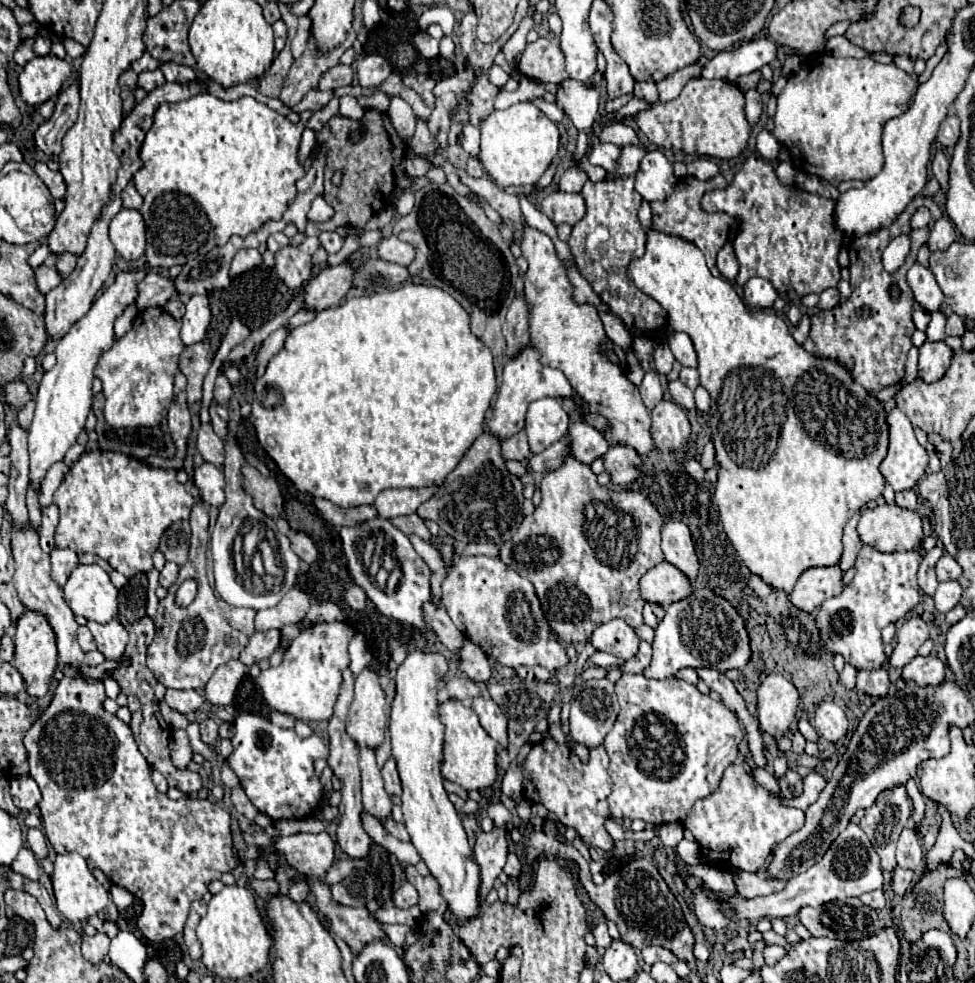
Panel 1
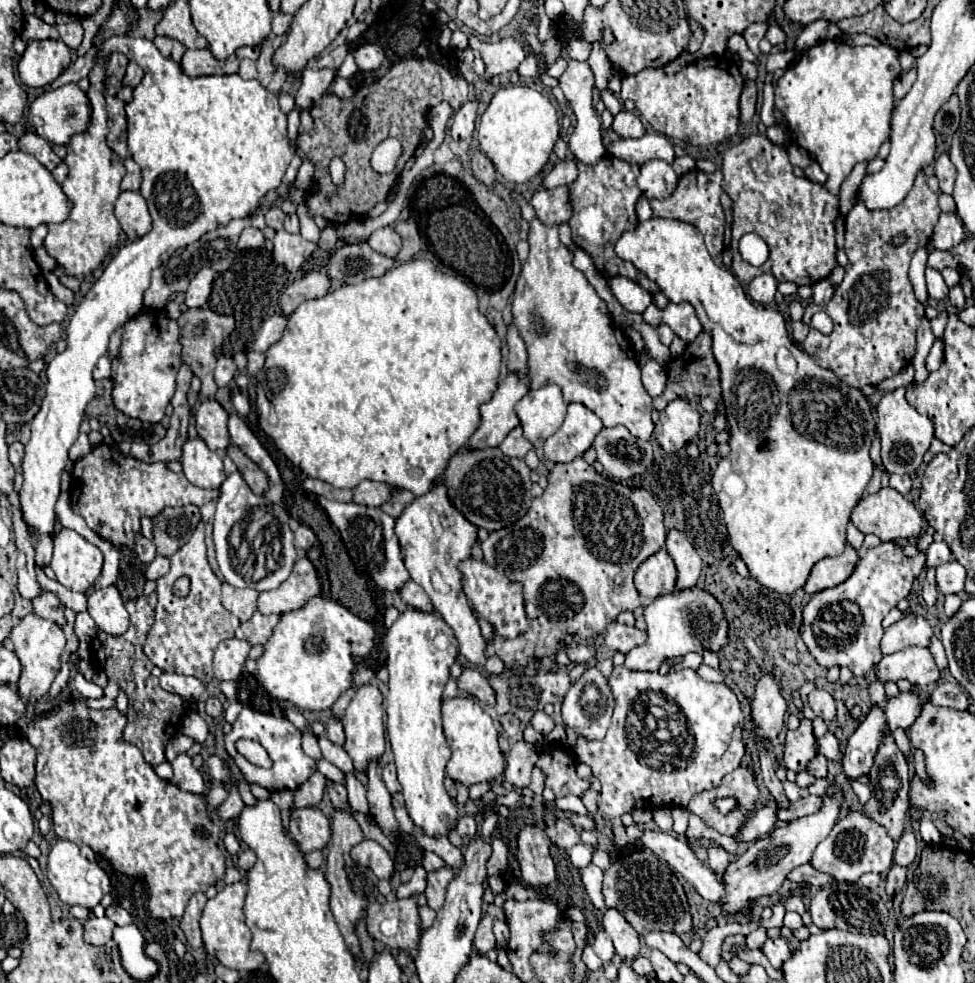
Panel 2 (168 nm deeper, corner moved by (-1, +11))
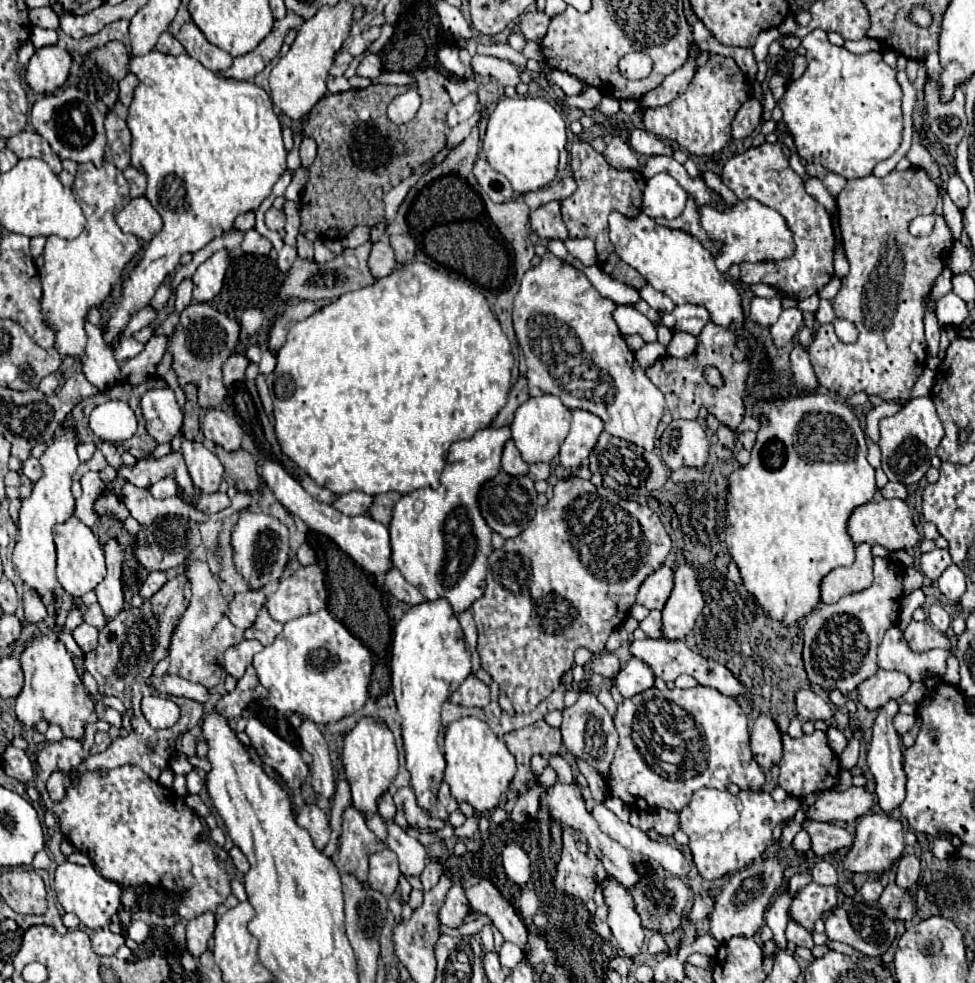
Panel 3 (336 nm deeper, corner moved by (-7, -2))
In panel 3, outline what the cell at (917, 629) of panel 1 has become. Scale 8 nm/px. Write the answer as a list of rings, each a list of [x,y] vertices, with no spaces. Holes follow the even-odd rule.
[[[891,627],[877,651],[877,665],[889,671],[901,671],[909,677],[911,683],[923,681],[927,673],[945,675],[947,657],[951,653],[945,649],[931,649],[925,653],[913,653],[903,639],[903,631],[899,627]]]

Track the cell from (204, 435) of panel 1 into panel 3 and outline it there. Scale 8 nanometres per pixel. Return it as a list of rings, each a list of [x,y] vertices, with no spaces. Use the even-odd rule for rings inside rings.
[[[212,408],[203,419],[203,435],[207,441],[221,445],[225,451],[235,451],[241,447],[243,429],[239,427],[234,416],[226,414],[221,409]]]

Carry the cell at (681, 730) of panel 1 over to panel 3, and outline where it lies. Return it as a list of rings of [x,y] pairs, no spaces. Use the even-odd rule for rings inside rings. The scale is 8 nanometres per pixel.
[[[697,685],[693,689],[675,687],[663,691],[651,687],[619,705],[615,725],[619,731],[619,747],[611,765],[609,787],[633,809],[655,811],[663,807],[677,813],[701,787],[723,791],[729,783],[735,783],[739,789],[757,791],[765,783],[765,775],[749,749],[745,711],[733,697],[711,687]],[[675,705],[685,709],[697,725],[675,723]]]

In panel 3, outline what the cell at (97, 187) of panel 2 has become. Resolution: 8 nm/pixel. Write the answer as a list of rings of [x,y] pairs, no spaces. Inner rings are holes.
[[[107,161],[101,167],[79,165],[73,195],[83,207],[87,225],[75,239],[47,237],[43,251],[45,265],[39,271],[43,285],[41,313],[45,315],[45,325],[55,331],[55,349],[61,353],[61,357],[85,357],[85,323],[89,309],[101,307],[101,303],[111,295],[113,285],[121,281],[127,263],[139,251],[139,239],[135,235],[125,235],[115,223],[115,215],[131,201],[129,183],[125,177],[123,181],[117,181],[117,175],[119,169]]]

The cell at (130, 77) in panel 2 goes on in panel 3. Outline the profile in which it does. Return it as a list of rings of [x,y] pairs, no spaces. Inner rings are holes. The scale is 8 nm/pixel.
[[[127,73],[121,81],[119,81],[119,101],[123,105],[129,105],[133,101],[133,89],[137,87],[137,77],[133,73]]]

